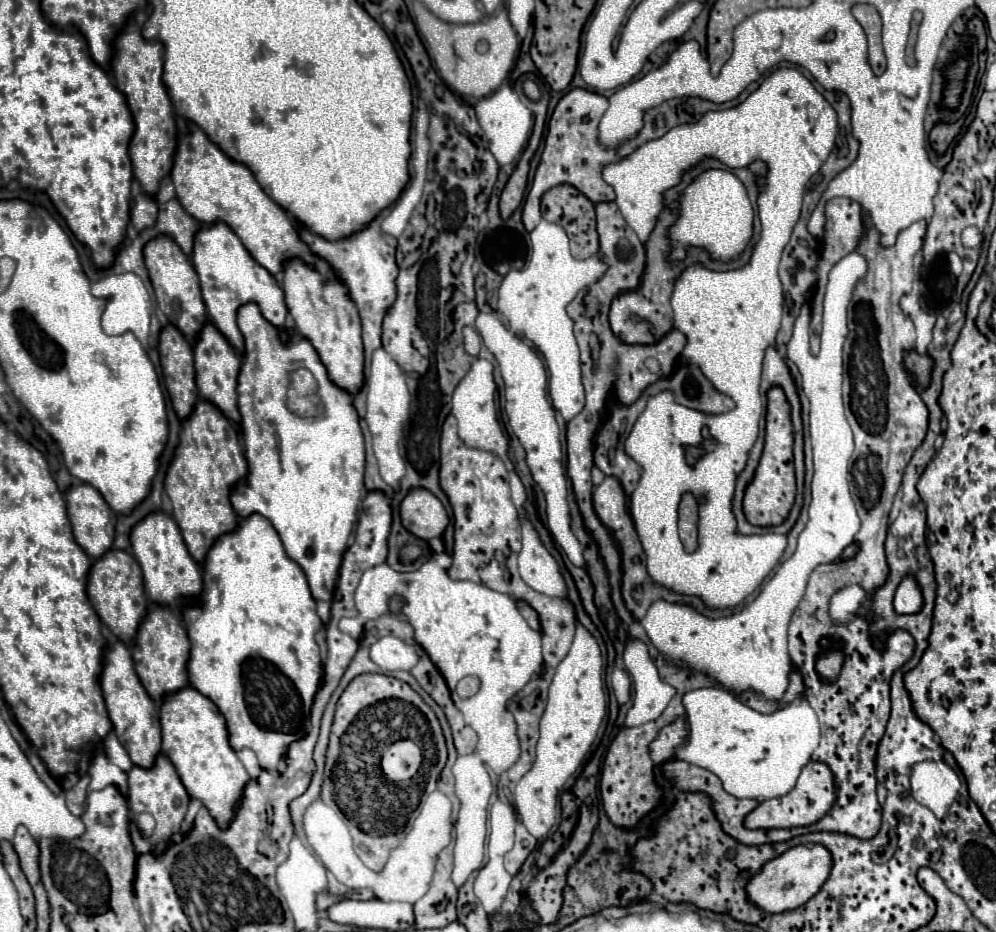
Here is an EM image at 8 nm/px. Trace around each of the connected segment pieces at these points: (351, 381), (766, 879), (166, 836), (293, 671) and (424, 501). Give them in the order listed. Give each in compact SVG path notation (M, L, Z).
M293 259L287 261L283 269L283 291L287 309L295 321L295 331L315 347L329 379L349 395L357 395L365 379L361 321L359 315L355 315L355 303L351 301L347 287L341 281L325 281L319 271L305 265L301 259Z
M815 843L811 847L807 845L797 845L785 851L783 855L771 859L759 875L755 875L749 885L747 885L747 895L749 899L761 907L767 913L783 913L797 909L805 905L829 879L829 871L833 867L833 857L829 855L829 849Z
M161 753L151 769L141 769L141 767L133 767L131 769L131 773L129 773L129 795L127 795L127 801L129 801L129 809L133 811L133 815L151 813L155 817L157 827L155 827L149 843L153 847L159 847L161 843L169 843L171 837L181 831L181 821L183 821L187 805L189 805L189 795L185 791L183 783L179 781L179 775L177 775L175 767Z
M255 513L247 519L241 519L239 527L233 533L221 535L215 541L215 545L211 547L211 551L207 553L205 563L203 563L203 593L195 603L191 603L183 609L183 617L185 617L185 625L187 625L187 635L189 635L189 641L191 641L191 657L189 657L189 663L187 663L191 687L201 691L205 697L213 699L217 709L223 713L223 717L227 719L229 743L235 751L251 749L257 755L261 769L279 771L279 763L285 759L285 751L289 749L289 743L295 743L297 739L303 739L307 735L307 723L309 723L309 711L311 711L311 705L313 705L313 695L317 695L317 691L321 687L321 677L323 677L321 651L319 651L319 645L315 641L315 635L323 627L323 623L315 613L315 599L309 591L305 573L301 571L301 567L297 563L293 563L293 559L289 559L275 527L263 515Z
M413 489L401 503L403 527L419 539L441 537L449 525L449 515L441 501L425 489Z

